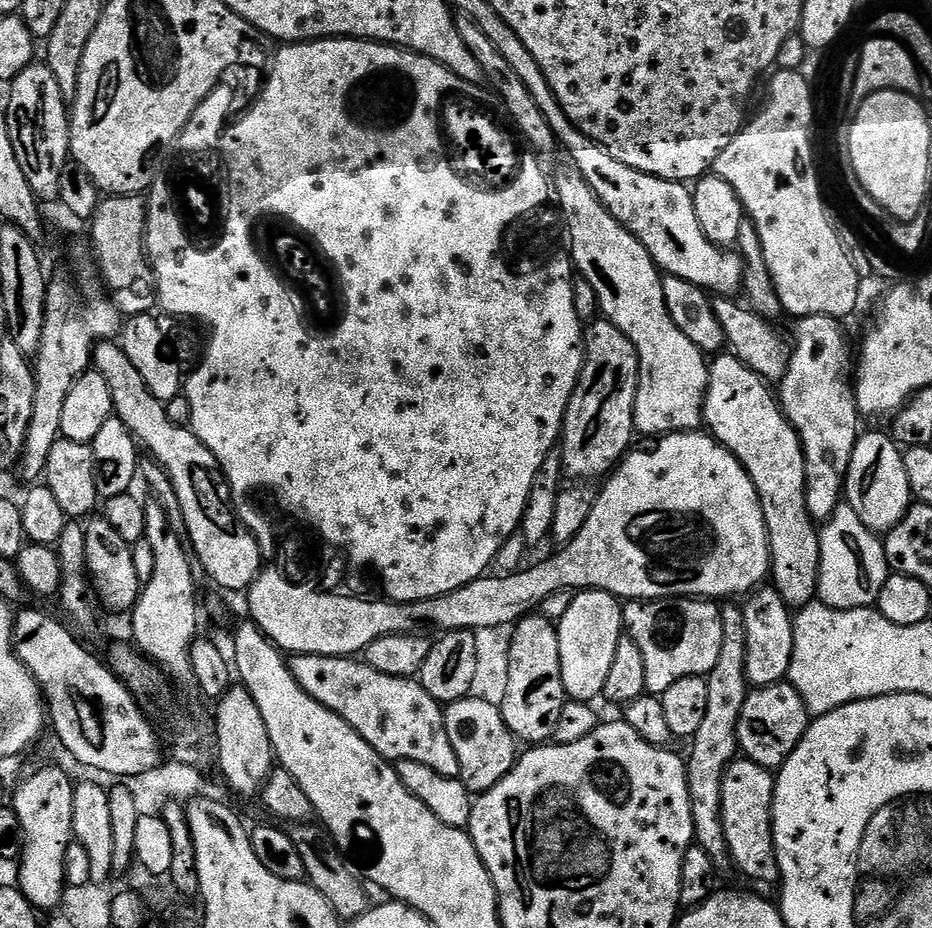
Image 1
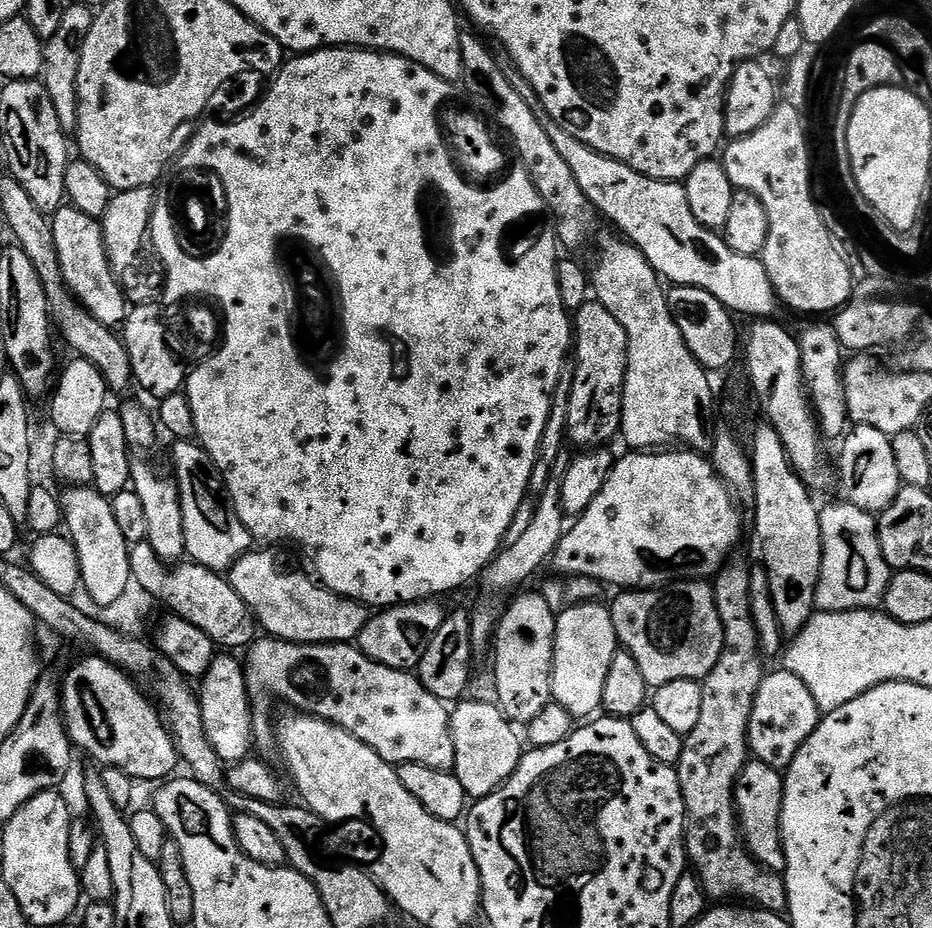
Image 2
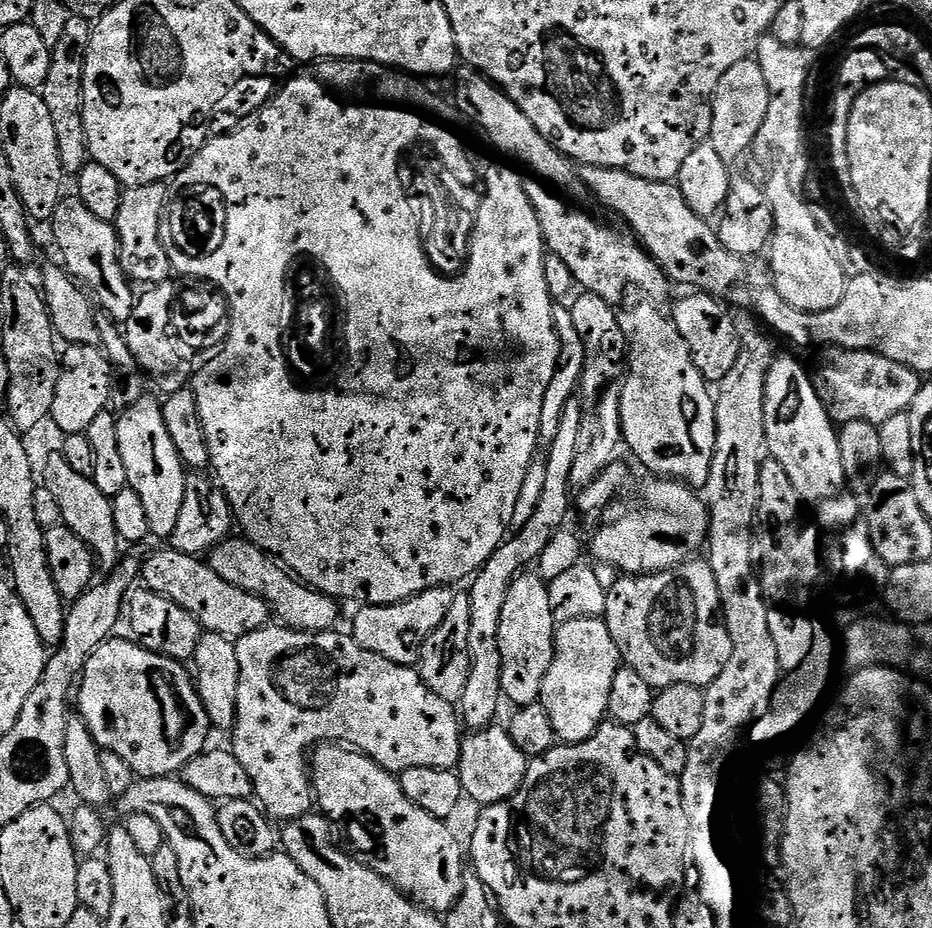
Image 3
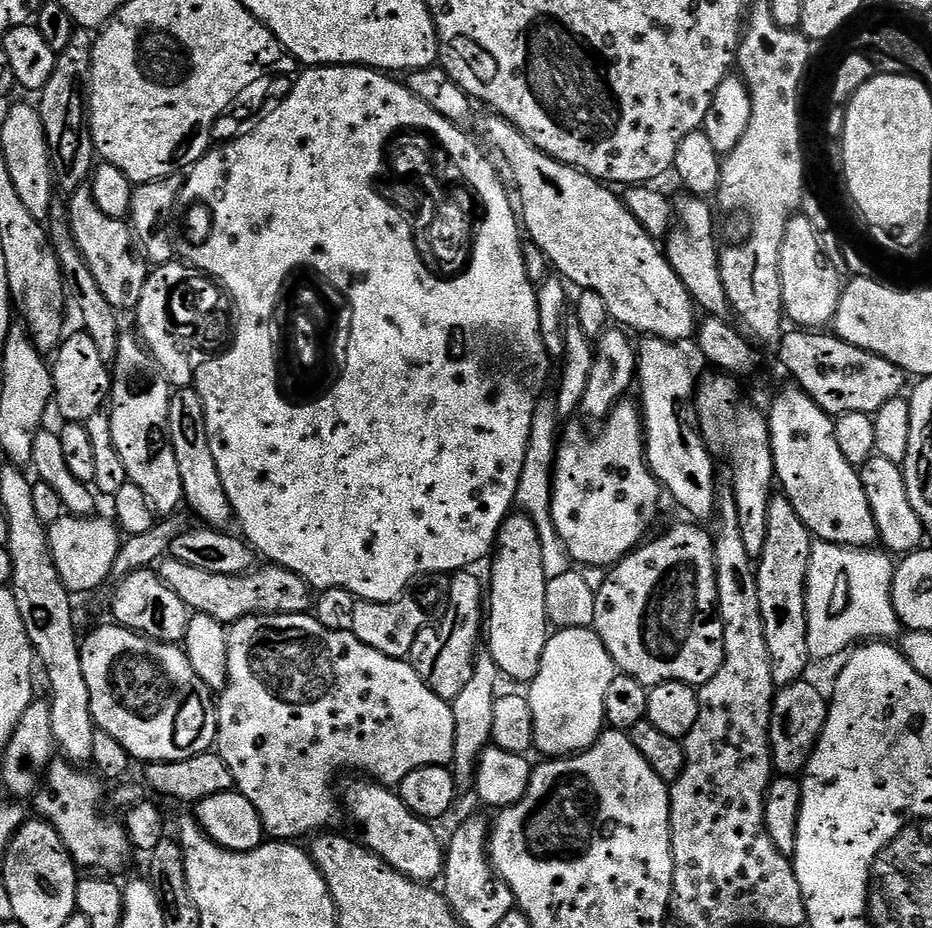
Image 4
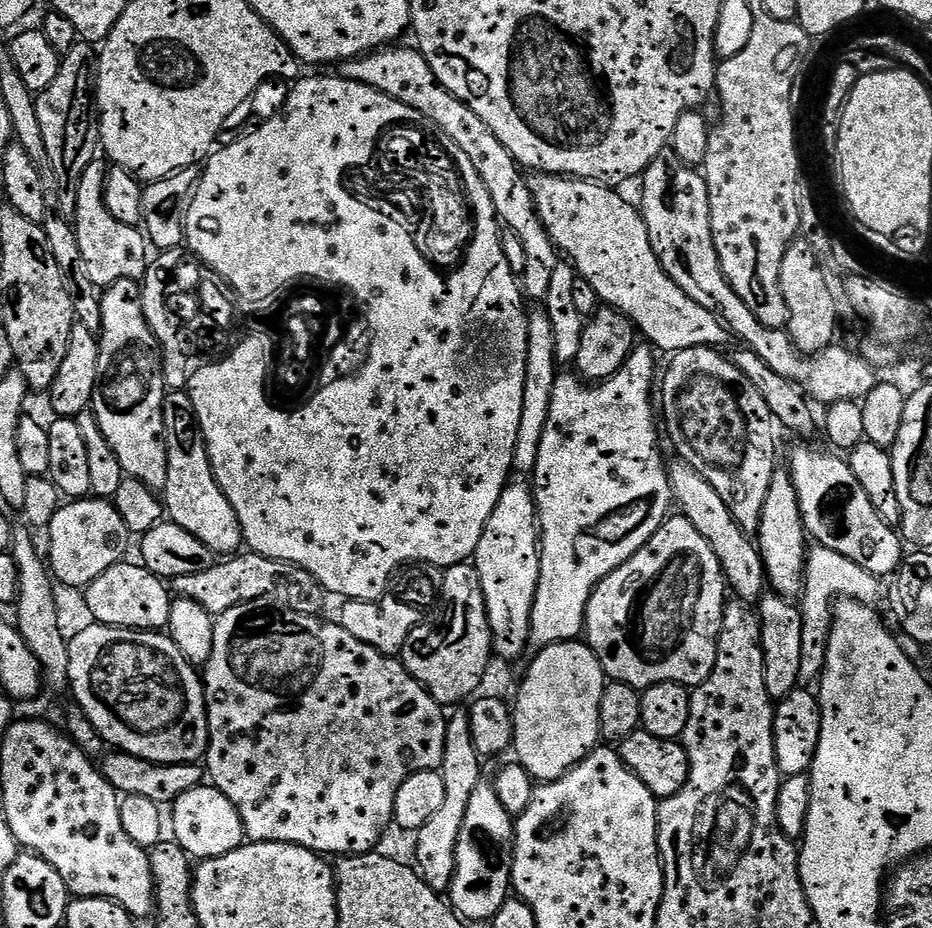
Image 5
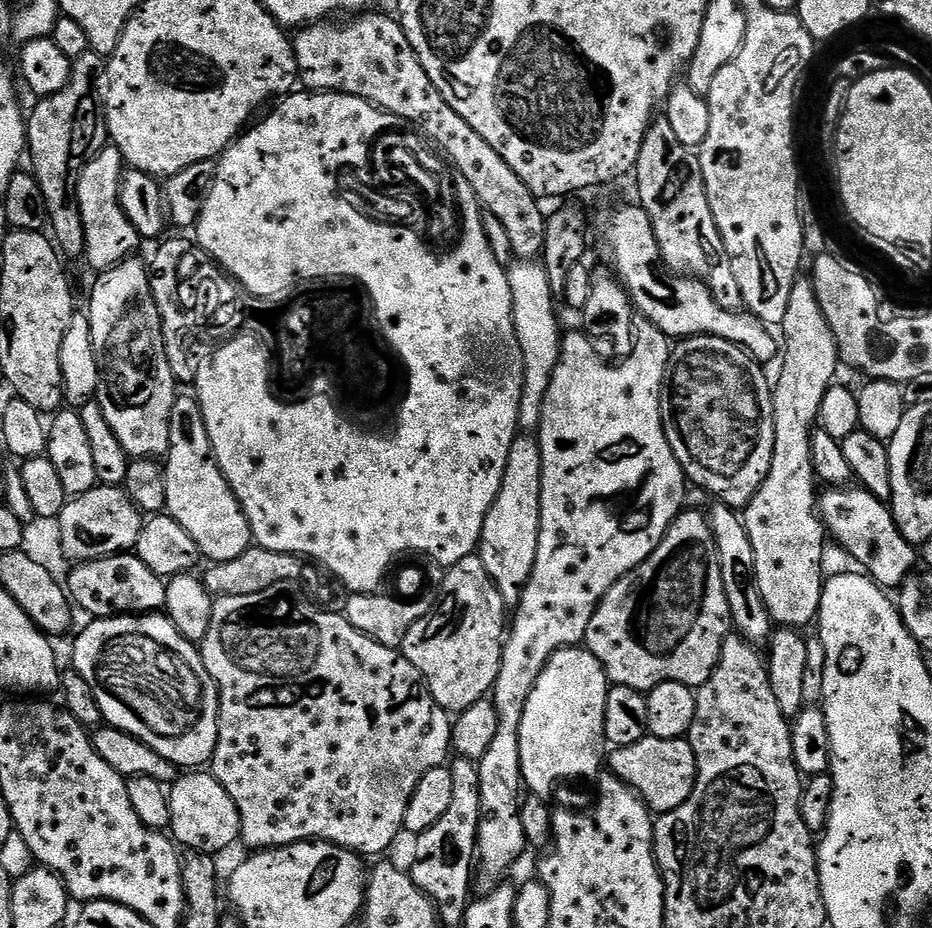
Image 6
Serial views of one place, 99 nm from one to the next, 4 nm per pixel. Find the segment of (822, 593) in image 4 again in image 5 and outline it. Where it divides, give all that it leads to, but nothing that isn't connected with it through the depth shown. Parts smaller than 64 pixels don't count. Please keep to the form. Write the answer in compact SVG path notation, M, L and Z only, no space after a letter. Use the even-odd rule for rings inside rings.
M813 547L806 556L806 573L802 593L802 615L804 617L804 638L802 644L801 677L805 681L819 681L828 653L829 636L832 633L832 617L834 605L838 598L851 598L865 602L876 602L880 596L881 581L870 575L858 562L850 562L850 558L842 558L829 548Z

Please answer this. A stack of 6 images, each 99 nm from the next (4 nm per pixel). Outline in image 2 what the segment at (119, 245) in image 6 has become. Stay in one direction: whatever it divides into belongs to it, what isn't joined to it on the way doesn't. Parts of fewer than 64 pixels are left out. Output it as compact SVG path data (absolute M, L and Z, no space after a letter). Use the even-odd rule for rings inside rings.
M61 206L57 212L51 213L50 223L66 286L95 320L107 328L119 329L128 317L130 304L120 290L116 275L112 273L101 221L82 214L82 210L77 208Z

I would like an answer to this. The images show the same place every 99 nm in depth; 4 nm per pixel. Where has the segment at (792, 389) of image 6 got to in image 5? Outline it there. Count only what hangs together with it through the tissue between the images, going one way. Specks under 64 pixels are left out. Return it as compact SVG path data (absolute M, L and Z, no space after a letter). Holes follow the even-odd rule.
M805 239L792 241L786 250L786 258L782 258L780 289L788 311L786 331L795 342L797 350L806 356L818 354L837 343L836 327L840 324L840 316L836 313L836 296L828 285L827 274L826 268L820 264ZM777 470L770 482L770 494L766 494L766 506L758 533L760 557L764 559L766 580L773 593L785 598L796 598L803 593L806 573L804 540L806 541L806 529L800 513L798 494L794 490L792 473L788 470Z

